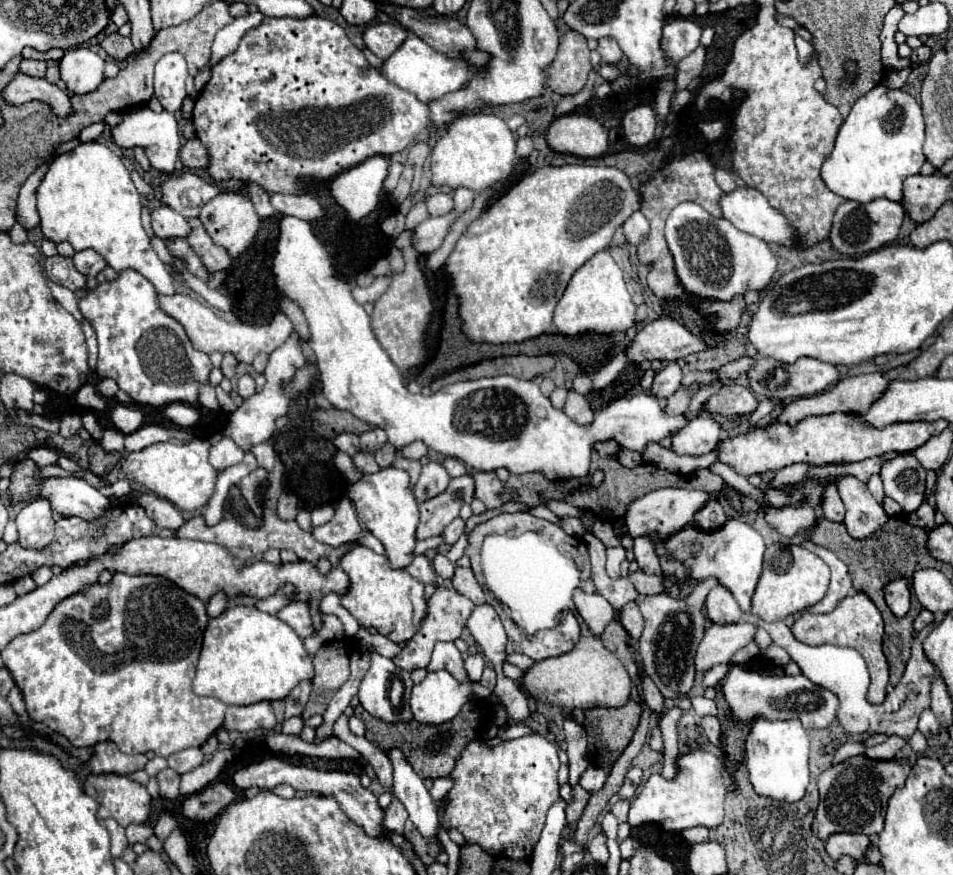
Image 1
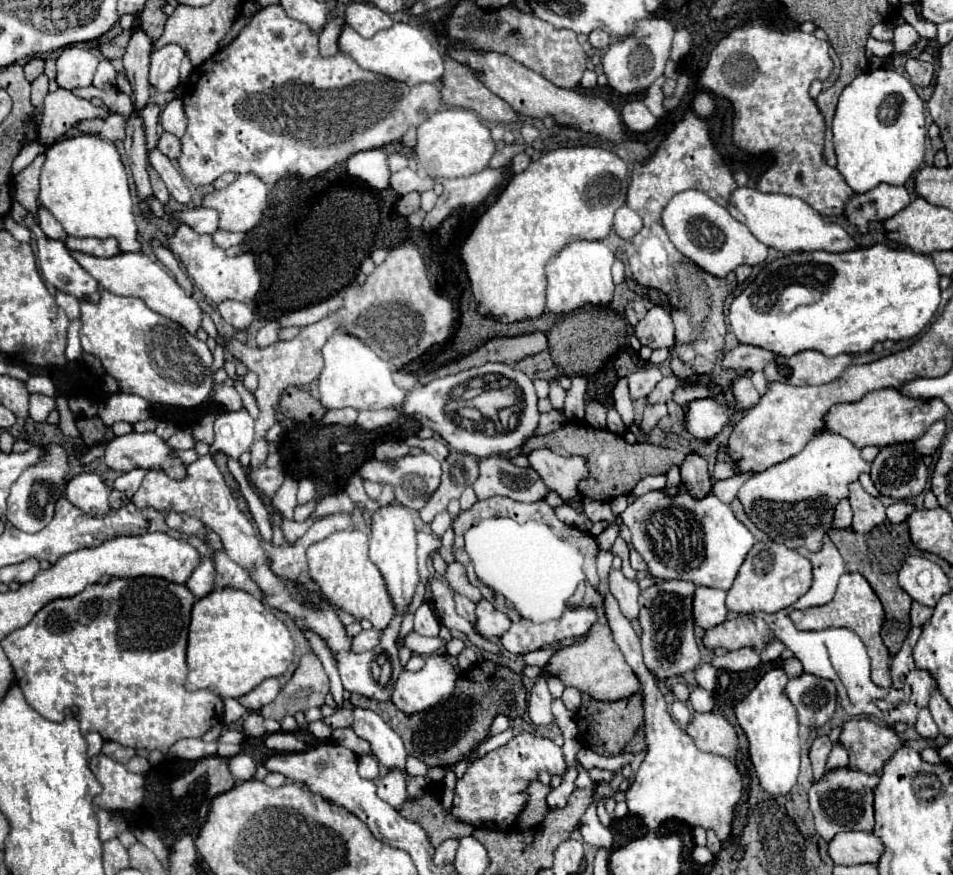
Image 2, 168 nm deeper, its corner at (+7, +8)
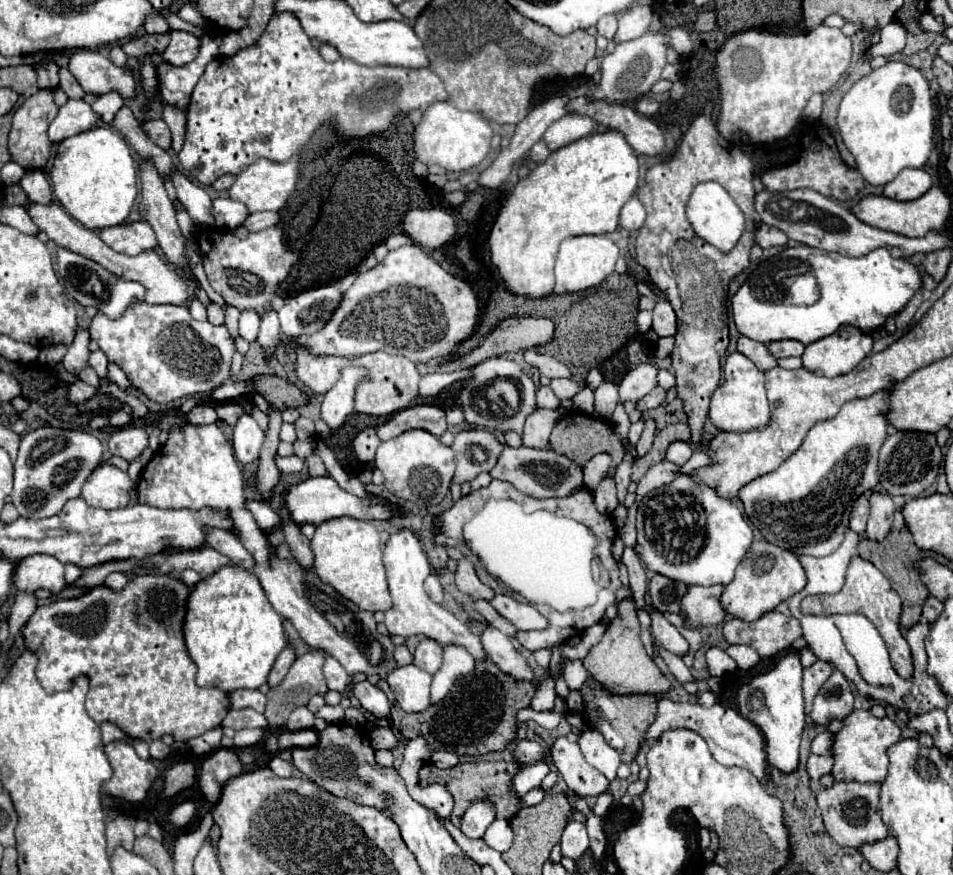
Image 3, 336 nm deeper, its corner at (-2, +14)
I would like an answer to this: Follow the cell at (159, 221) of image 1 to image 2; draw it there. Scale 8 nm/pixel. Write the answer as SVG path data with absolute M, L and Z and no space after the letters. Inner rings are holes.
M184 209L184 211L174 211L170 215L172 221L176 223L186 223L188 227L192 227L198 233L214 233L218 229L218 213L214 209Z

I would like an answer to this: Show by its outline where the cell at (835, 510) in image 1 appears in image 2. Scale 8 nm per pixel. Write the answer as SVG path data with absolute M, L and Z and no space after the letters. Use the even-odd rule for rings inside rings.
M842 499L834 511L834 527L848 529L850 523L852 523L852 509L850 509L848 499Z

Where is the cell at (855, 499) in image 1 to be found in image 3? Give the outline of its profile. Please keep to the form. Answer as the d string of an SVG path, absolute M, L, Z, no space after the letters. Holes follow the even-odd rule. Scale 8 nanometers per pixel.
M887 493L871 495L871 517L867 523L867 537L873 541L883 541L893 527L895 505Z

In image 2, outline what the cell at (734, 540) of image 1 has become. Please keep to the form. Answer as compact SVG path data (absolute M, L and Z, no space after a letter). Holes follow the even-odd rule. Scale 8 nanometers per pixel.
M650 491L630 503L618 517L632 531L632 547L644 557L652 577L658 579L682 579L728 591L756 543L748 527L736 519L730 505L712 493L698 501L688 493L668 497L662 491Z

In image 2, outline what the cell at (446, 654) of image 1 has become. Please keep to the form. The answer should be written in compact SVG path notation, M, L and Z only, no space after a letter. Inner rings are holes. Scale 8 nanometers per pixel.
M422 603L418 607L416 617L414 617L414 631L420 635L426 635L426 637L438 637L440 623L438 623L438 617L432 611L430 603Z

